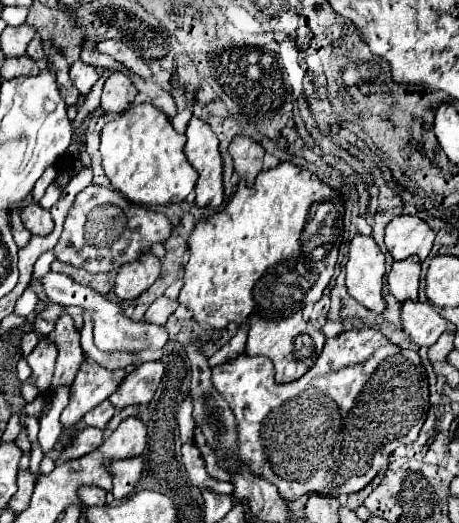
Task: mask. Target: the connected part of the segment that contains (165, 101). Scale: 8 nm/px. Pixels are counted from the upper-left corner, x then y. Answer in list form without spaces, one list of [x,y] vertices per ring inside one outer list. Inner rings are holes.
[[[135,77],[133,81],[137,83],[137,89],[139,89],[139,91],[143,91],[145,95],[151,97],[151,101],[155,103],[157,109],[161,109],[163,113],[167,113],[169,119],[175,117],[175,113],[177,113],[175,101],[173,101],[173,97],[171,97],[167,91],[163,91],[163,89],[161,89],[157,83],[153,83],[153,81],[143,81],[143,79],[137,79],[137,77]]]

